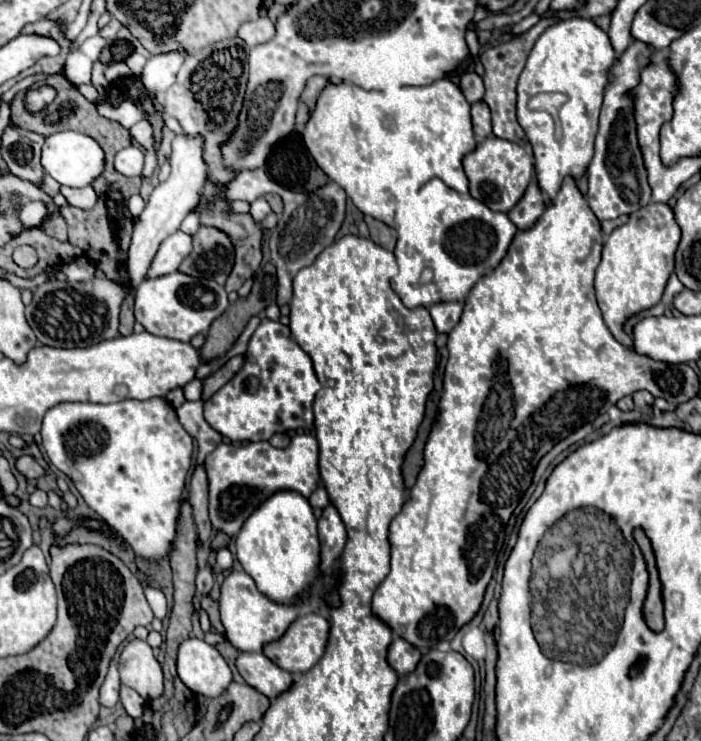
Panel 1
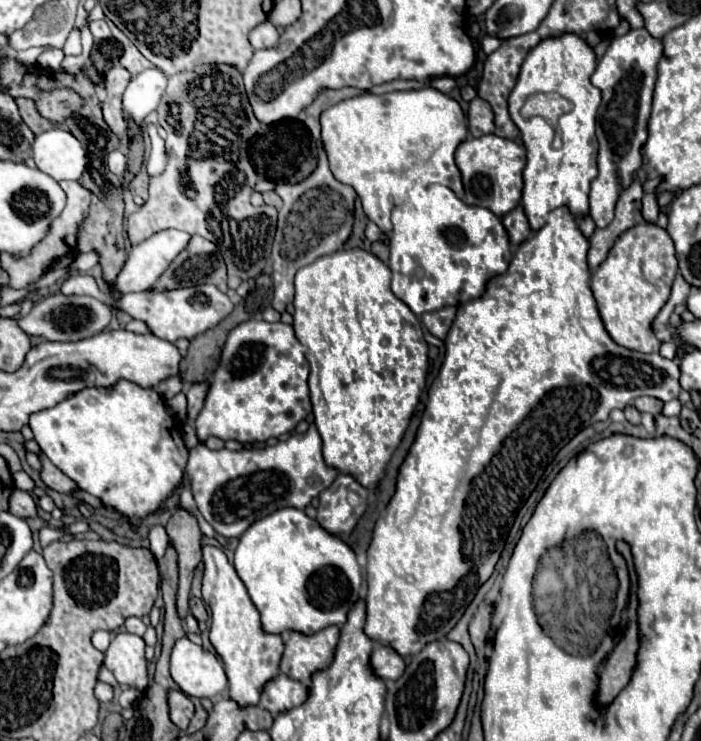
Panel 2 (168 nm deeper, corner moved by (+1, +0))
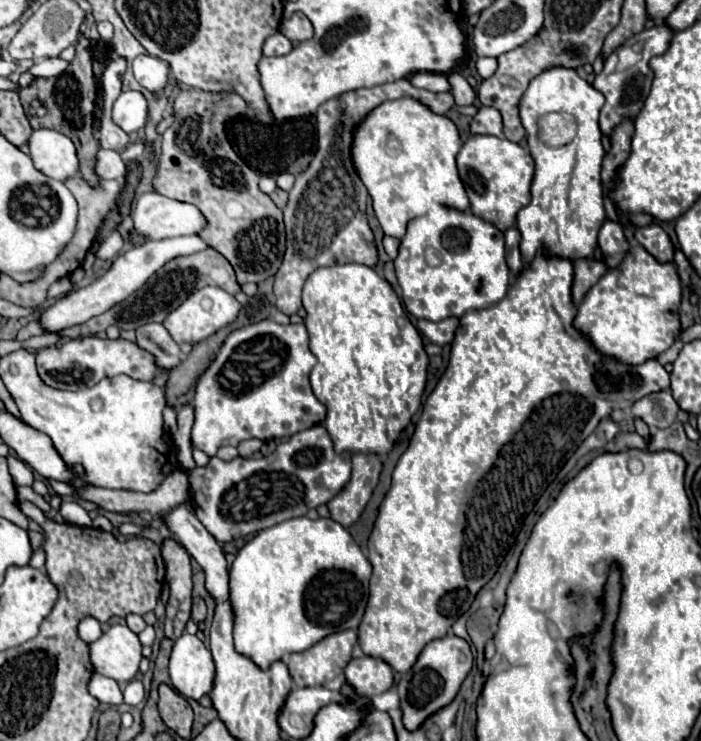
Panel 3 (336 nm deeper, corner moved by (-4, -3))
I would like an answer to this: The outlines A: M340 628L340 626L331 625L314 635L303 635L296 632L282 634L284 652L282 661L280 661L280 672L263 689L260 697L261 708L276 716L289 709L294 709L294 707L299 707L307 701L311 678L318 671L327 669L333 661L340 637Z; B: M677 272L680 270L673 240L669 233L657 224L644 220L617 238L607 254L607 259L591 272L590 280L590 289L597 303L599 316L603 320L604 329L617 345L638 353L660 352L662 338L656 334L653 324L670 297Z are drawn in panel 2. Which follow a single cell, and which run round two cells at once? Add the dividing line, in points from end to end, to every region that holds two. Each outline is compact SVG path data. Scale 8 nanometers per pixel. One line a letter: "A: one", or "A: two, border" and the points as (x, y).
A: two, border (280, 672), (294, 678), (308, 683)
B: one

